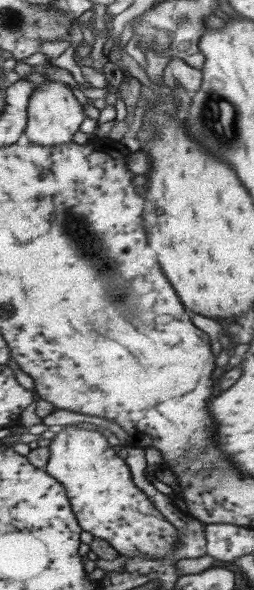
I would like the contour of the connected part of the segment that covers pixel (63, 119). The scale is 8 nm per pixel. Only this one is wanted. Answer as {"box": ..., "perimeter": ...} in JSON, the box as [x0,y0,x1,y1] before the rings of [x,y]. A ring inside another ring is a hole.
{"box":[28,82,86,145],"perimeter":[[[62,82],[37,85],[37,90],[31,99],[28,111],[28,137],[32,137],[32,141],[36,141],[38,145],[70,144],[74,139],[74,133],[80,131],[80,125],[86,119],[84,106],[76,99],[76,95],[72,93],[70,86],[66,86]]]}

